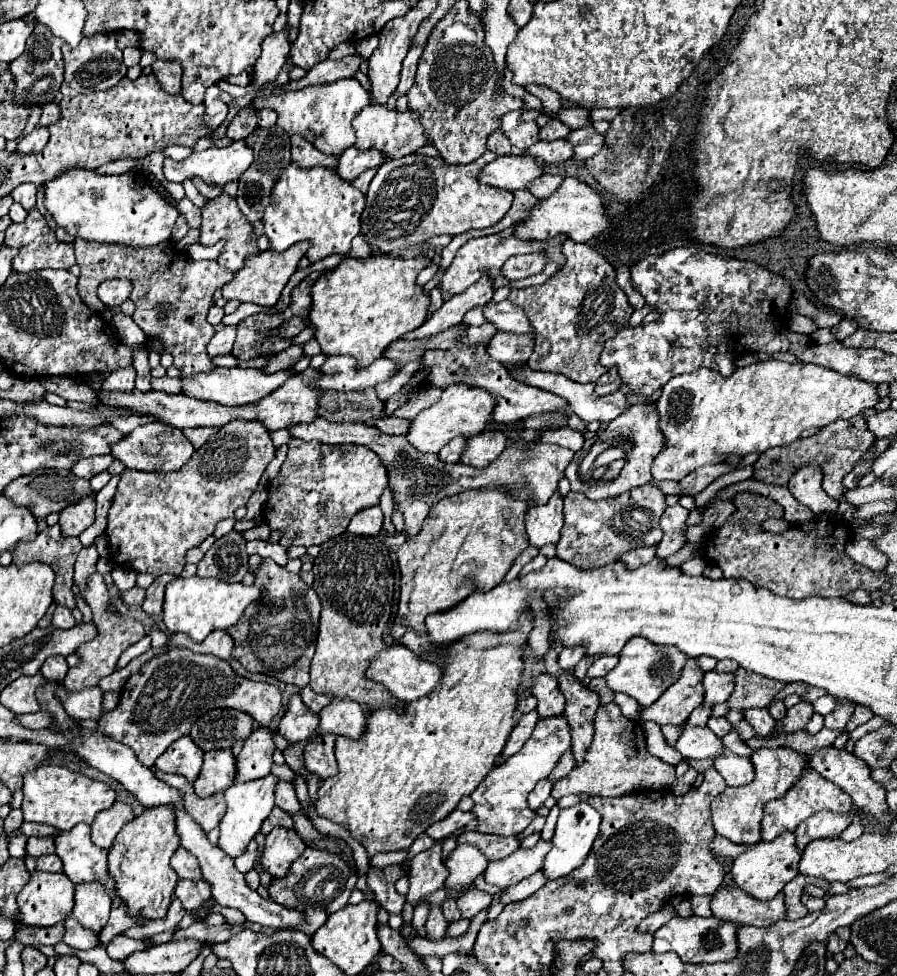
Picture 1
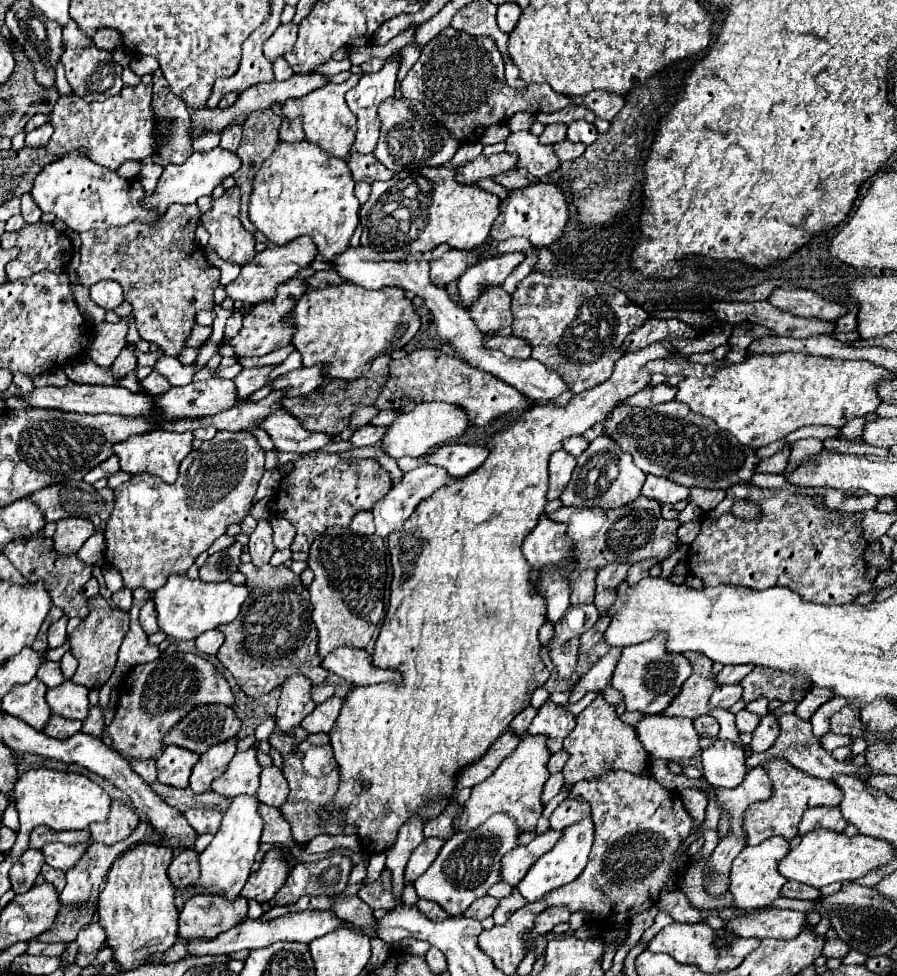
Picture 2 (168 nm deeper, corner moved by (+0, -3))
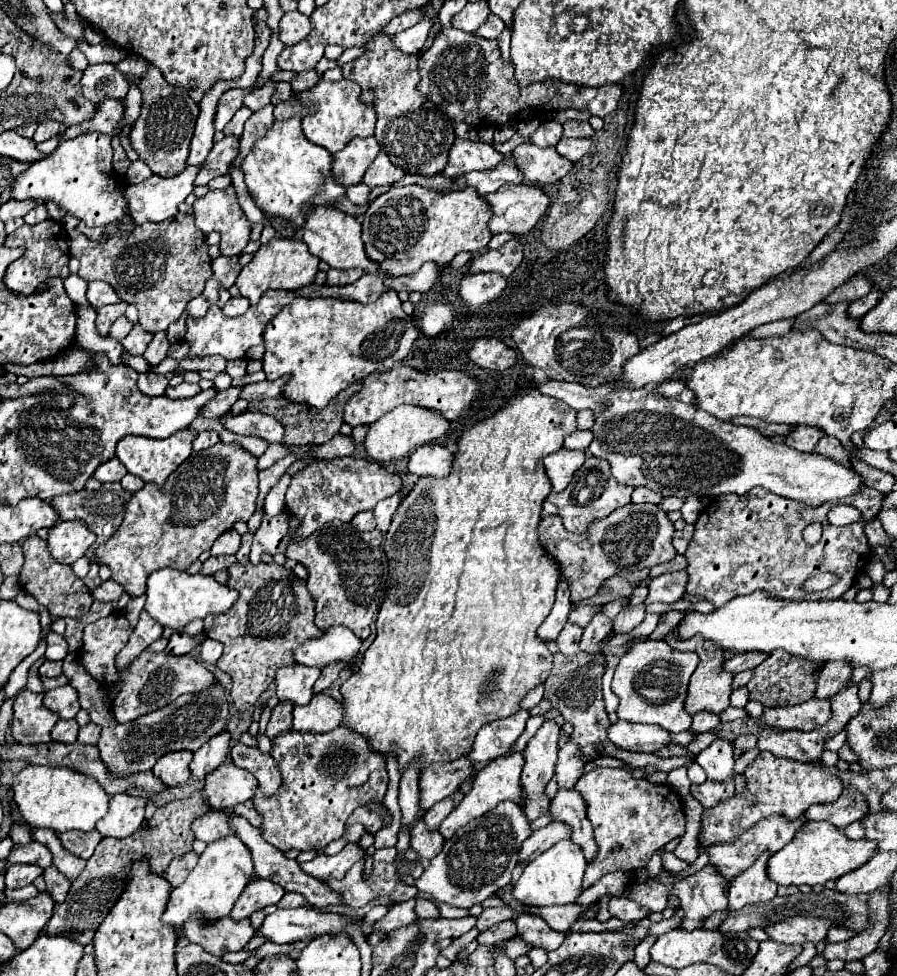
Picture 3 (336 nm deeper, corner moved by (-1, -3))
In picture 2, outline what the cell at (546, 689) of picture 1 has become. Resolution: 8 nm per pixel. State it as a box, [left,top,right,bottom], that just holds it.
[528,701,576,753]

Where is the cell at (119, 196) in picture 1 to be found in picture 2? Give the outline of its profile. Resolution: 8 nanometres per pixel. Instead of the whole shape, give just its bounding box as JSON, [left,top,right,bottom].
[30,151,160,233]

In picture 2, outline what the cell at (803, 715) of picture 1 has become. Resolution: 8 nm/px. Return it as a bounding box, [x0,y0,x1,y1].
[796,687,834,719]

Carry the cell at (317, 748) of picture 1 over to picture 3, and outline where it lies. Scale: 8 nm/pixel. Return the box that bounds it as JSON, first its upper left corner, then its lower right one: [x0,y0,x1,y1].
[253,725,389,851]

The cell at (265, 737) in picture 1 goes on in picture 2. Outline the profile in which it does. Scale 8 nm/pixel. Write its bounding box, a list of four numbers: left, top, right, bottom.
[212,747,262,799]

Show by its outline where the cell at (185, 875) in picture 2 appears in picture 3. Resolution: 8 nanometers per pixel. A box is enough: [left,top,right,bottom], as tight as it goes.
[165,851,199,887]

